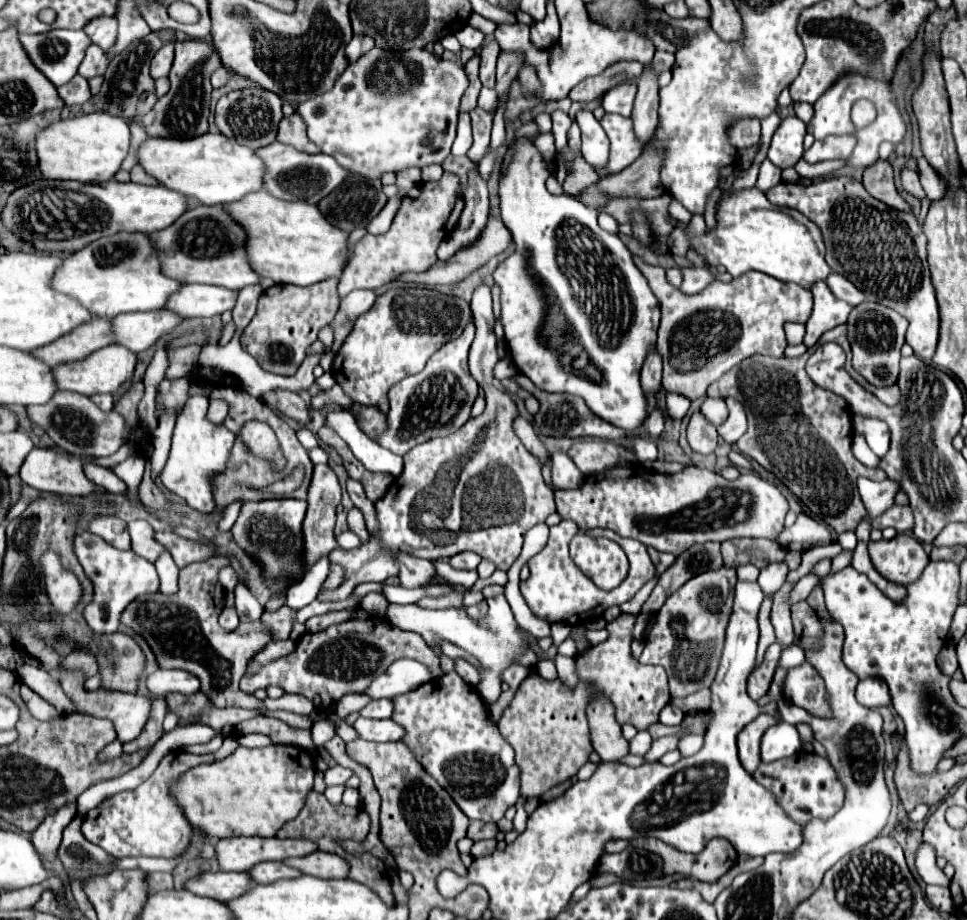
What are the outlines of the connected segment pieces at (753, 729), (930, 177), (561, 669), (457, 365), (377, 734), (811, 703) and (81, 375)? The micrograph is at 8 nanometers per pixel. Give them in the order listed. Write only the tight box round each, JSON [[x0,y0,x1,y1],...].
[[738,714,778,774],[916,160,946,200],[554,654,578,686],[376,322,478,456],[354,718,406,742],[784,662,830,716],[54,344,136,396]]

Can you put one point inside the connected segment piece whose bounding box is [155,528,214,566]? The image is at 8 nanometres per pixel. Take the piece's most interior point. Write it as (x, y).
(183, 551)

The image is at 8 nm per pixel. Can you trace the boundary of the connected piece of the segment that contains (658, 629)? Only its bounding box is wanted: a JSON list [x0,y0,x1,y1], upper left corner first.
[642,568,736,698]

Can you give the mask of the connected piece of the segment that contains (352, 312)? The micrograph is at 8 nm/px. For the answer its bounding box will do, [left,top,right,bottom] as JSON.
[338,290,376,320]

